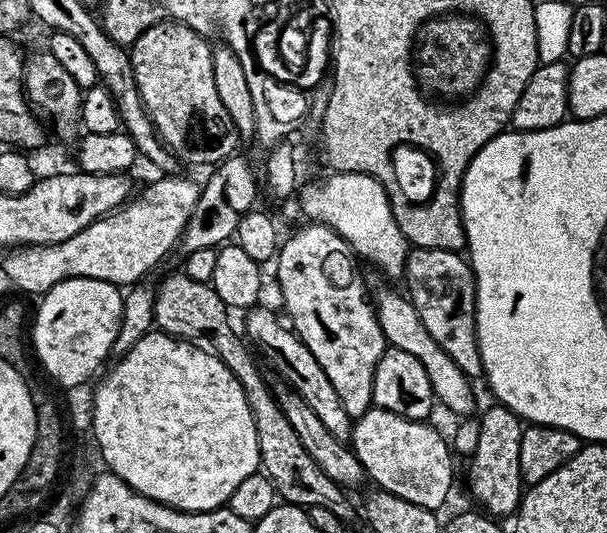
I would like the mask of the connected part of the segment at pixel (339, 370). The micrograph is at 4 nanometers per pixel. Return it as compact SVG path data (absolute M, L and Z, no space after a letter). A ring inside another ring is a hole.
M315 222L305 225L281 243L275 257L280 296L292 331L318 358L318 366L326 370L326 378L330 378L338 398L342 398L346 414L355 418L373 407L374 370L386 350L386 341L363 282L332 280L332 276L355 274L358 260L352 247L333 228Z

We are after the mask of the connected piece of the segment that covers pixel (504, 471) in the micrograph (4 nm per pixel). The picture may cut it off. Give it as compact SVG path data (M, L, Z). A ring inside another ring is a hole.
M493 403L493 408L488 408L484 413L479 413L480 433L478 434L478 442L474 446L468 464L468 488L472 491L472 496L481 504L479 506L485 513L491 514L493 517L500 516L511 517L513 513L519 509L522 499L522 481L520 479L520 471L518 470L518 442L522 442L522 434L524 428L522 421L515 412L504 407L503 404Z

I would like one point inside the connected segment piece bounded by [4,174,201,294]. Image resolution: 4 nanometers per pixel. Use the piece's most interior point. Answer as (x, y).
(120, 248)

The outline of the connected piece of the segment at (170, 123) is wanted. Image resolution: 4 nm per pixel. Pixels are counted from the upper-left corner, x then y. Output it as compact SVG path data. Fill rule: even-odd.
M169 18L163 24L147 28L130 46L134 82L137 83L140 103L144 107L145 114L152 120L161 143L185 165L186 163L220 165L233 155L237 151L235 148L242 143L236 123L230 118L230 114L226 114L226 106L222 106L222 98L218 98L218 89L214 87L212 48L207 42L208 40L194 29Z

